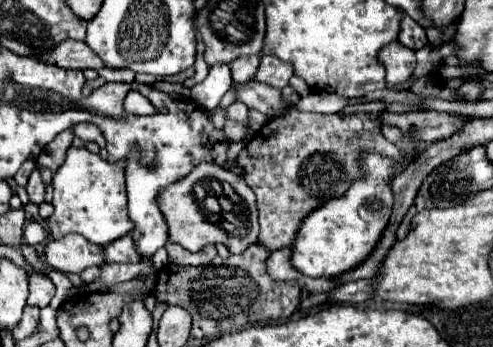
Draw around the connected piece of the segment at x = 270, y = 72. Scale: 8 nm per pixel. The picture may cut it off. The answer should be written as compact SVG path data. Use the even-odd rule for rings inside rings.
M263 55L255 81L269 83L271 87L283 89L293 75L295 75L295 69L291 63L285 63L281 59L277 59L275 55Z

